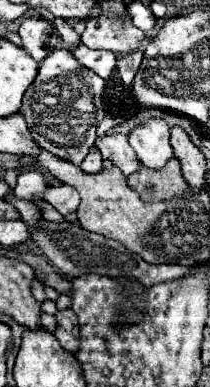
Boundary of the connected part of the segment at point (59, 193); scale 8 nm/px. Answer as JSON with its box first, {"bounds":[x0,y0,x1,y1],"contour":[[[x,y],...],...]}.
{"bounds":[45,185,79,215],"contour":[[[69,185],[51,187],[45,195],[45,201],[49,201],[61,215],[69,215],[75,213],[79,207],[79,193]]]}

